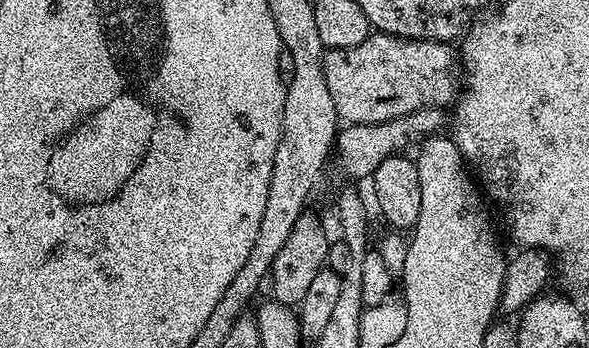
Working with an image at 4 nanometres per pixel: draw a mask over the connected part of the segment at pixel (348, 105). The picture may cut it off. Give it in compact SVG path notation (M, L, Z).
M375 31L367 40L360 42L360 46L329 49L324 58L324 78L328 78L328 94L332 94L332 106L336 106L339 121L346 124L379 124L416 110L445 109L453 105L460 92L460 80L454 77L456 52L450 48L453 47L441 40L405 40Z

